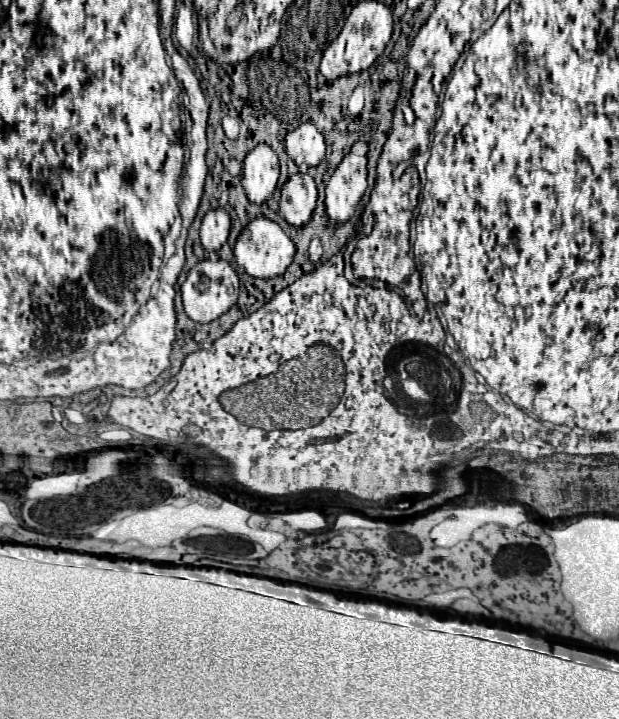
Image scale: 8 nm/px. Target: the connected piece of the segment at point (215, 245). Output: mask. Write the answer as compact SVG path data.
M224 209L208 211L204 215L202 227L200 227L200 241L202 241L204 249L208 253L218 251L226 243L228 231L230 231L230 215Z

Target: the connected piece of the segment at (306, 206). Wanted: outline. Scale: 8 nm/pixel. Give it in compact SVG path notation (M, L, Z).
M308 173L290 175L280 189L282 217L294 227L302 227L312 217L312 211L316 207L316 197L318 197L316 183Z

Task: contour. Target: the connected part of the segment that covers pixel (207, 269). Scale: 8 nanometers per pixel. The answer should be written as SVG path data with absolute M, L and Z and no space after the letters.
M204 259L198 261L190 271L188 277L184 281L184 285L180 287L182 291L182 303L184 303L184 311L186 315L196 321L196 323L210 323L216 317L220 317L222 313L226 313L238 299L238 275L234 271L234 267L224 261L224 259Z

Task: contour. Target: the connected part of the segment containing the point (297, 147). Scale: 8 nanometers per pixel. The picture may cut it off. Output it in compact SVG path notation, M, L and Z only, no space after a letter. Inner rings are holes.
M306 121L286 135L286 153L298 167L316 167L326 153L324 137L314 123Z

